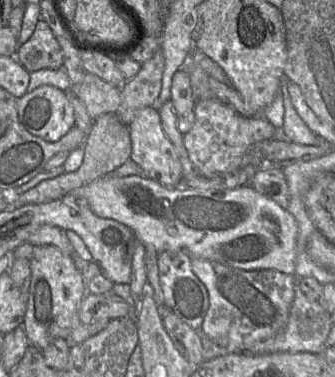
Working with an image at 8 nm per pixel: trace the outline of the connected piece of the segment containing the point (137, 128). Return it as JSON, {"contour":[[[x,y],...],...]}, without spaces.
{"contour":[[[153,107],[138,111],[128,126],[131,137],[131,159],[144,171],[143,173],[166,187],[175,187],[181,183],[183,170],[178,153],[163,131],[159,112]]]}

